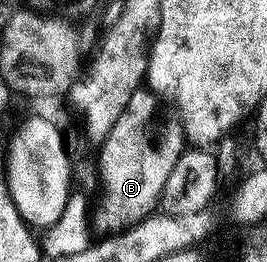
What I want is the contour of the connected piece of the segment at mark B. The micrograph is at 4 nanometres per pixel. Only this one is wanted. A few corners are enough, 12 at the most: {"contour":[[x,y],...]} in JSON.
{"contour":[[140,86],[97,148],[119,226],[156,211],[185,151]]}

